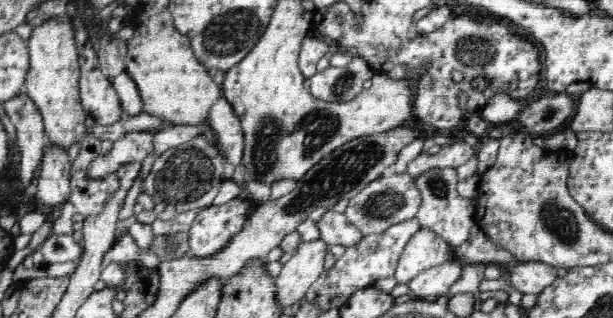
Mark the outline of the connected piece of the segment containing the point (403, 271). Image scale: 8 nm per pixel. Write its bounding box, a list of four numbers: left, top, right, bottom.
[397,229,454,285]

